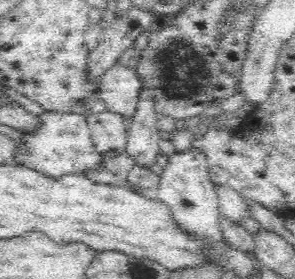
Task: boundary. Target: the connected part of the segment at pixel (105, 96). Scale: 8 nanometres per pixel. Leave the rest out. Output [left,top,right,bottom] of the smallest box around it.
[98,61,142,119]

